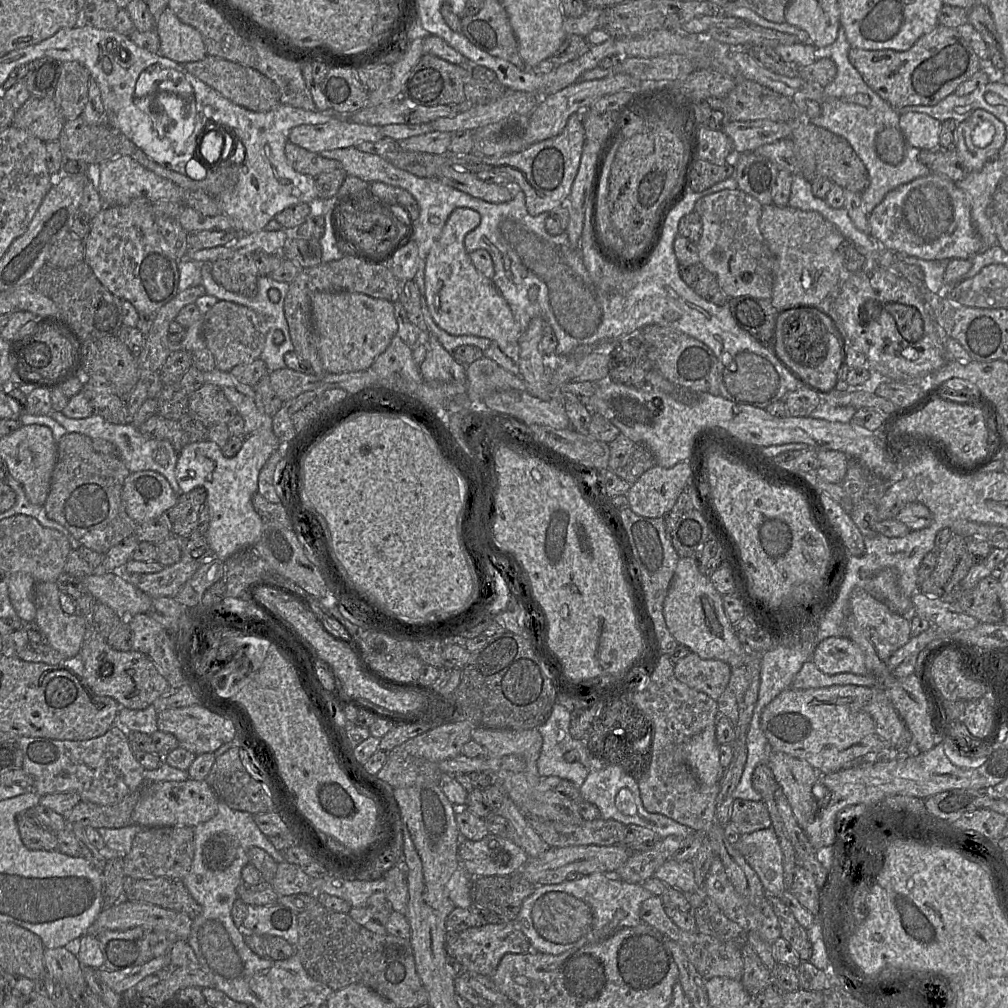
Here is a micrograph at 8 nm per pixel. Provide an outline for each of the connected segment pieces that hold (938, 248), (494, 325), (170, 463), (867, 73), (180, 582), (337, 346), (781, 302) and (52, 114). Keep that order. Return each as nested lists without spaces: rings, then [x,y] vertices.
[[[930,172],[903,184],[886,194],[869,215],[870,234],[881,247],[923,260],[971,259],[984,246],[971,220],[970,201],[951,179]]]
[[[456,208],[449,215],[442,232],[429,250],[425,261],[425,299],[435,323],[451,335],[473,335],[496,343],[518,342],[523,332],[512,310],[491,279],[480,273],[464,247],[465,236],[481,221],[479,213],[470,208]]]
[[[51,411],[48,415],[63,426],[68,433],[80,433],[91,439],[100,438],[114,444],[118,448],[118,457],[125,464],[130,473],[144,470],[158,472],[168,480],[178,497],[183,494],[175,476],[178,453],[168,441],[146,438],[140,433],[139,429],[134,427],[131,423],[123,425],[112,424],[106,421],[102,416],[94,413],[82,419],[68,418],[62,411]]]
[[[941,24],[921,36],[906,51],[851,47],[849,61],[865,83],[894,109],[936,105],[985,66],[956,28]]]
[[[179,561],[156,573],[127,575],[127,579],[151,598],[175,597],[202,563]]]
[[[321,291],[312,294],[312,323],[317,348],[326,372],[367,370],[397,334],[394,303],[352,291]]]
[[[773,203],[763,206],[759,228],[773,257],[773,287],[771,303],[778,309],[820,304],[827,296],[837,297],[844,278],[842,247],[846,239],[837,228],[816,211],[803,211],[790,206],[778,207]]]
[[[30,96],[16,111],[11,125],[28,131],[45,143],[58,141],[65,122],[53,98]]]

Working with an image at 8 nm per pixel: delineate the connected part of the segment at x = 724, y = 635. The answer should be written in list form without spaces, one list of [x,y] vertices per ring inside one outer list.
[[[679,558],[664,600],[663,616],[670,634],[677,643],[686,646],[700,658],[721,660],[730,667],[740,667],[745,663],[745,649],[724,610],[722,595],[716,590],[710,578],[699,572],[695,558]]]

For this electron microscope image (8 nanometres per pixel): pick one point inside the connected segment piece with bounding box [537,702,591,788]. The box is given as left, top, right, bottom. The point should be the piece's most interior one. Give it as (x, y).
(557, 741)

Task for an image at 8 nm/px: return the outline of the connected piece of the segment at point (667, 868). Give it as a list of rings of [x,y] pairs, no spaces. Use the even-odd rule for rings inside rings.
[[[668,859],[655,872],[654,877],[668,886],[675,887],[685,893],[702,890],[695,881],[692,861],[676,861]]]

